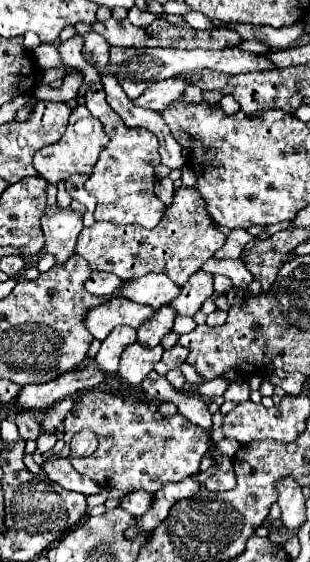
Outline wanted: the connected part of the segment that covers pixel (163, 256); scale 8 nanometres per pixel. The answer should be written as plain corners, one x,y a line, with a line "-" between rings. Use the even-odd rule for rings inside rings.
181,186
173,194
173,204
165,208
161,222
149,230
143,226
119,226
113,222
95,222
83,228
75,252
83,256
91,270
107,270
119,278
141,276
149,272
163,272
173,282
185,284
213,254
225,244
227,236
215,226
209,212
205,212
205,200
195,188

